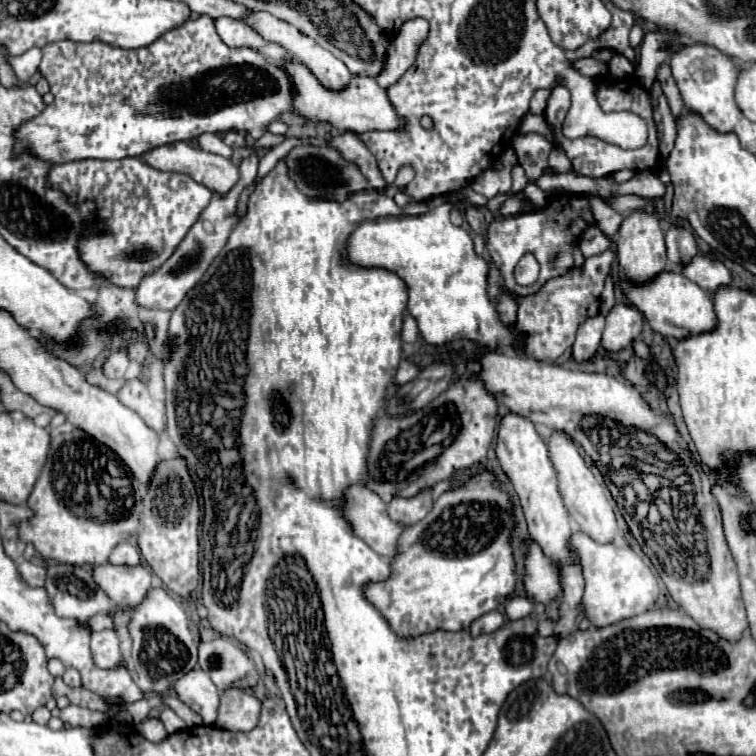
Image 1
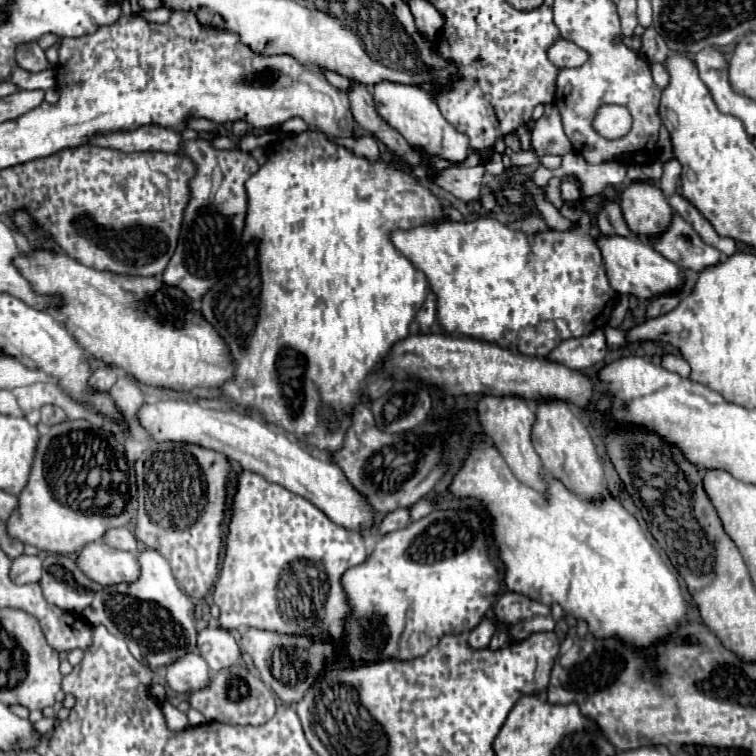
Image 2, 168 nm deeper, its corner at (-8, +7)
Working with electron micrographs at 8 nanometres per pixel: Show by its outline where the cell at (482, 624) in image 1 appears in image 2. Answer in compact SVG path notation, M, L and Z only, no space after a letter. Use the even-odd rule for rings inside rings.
M485 618L479 626L475 626L469 634L469 648L471 650L483 650L489 646L491 636L495 634L495 622Z

